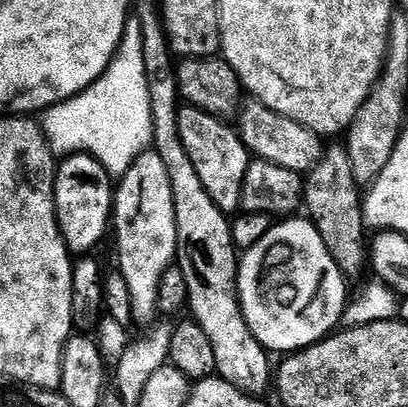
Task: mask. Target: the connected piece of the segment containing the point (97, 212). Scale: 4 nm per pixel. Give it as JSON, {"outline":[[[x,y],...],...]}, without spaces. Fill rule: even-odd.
{"outline":[[[87,155],[63,158],[54,176],[54,200],[61,235],[71,254],[89,254],[109,230],[113,212],[114,183],[104,166]]]}

